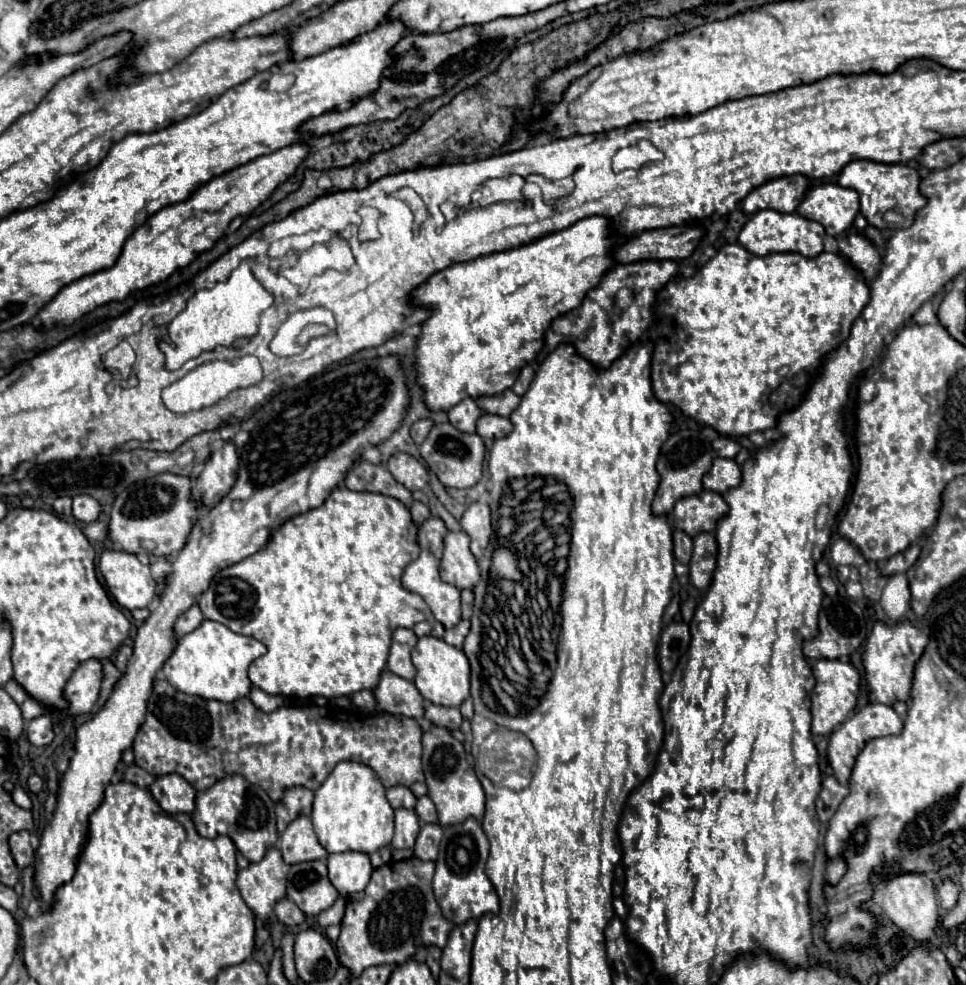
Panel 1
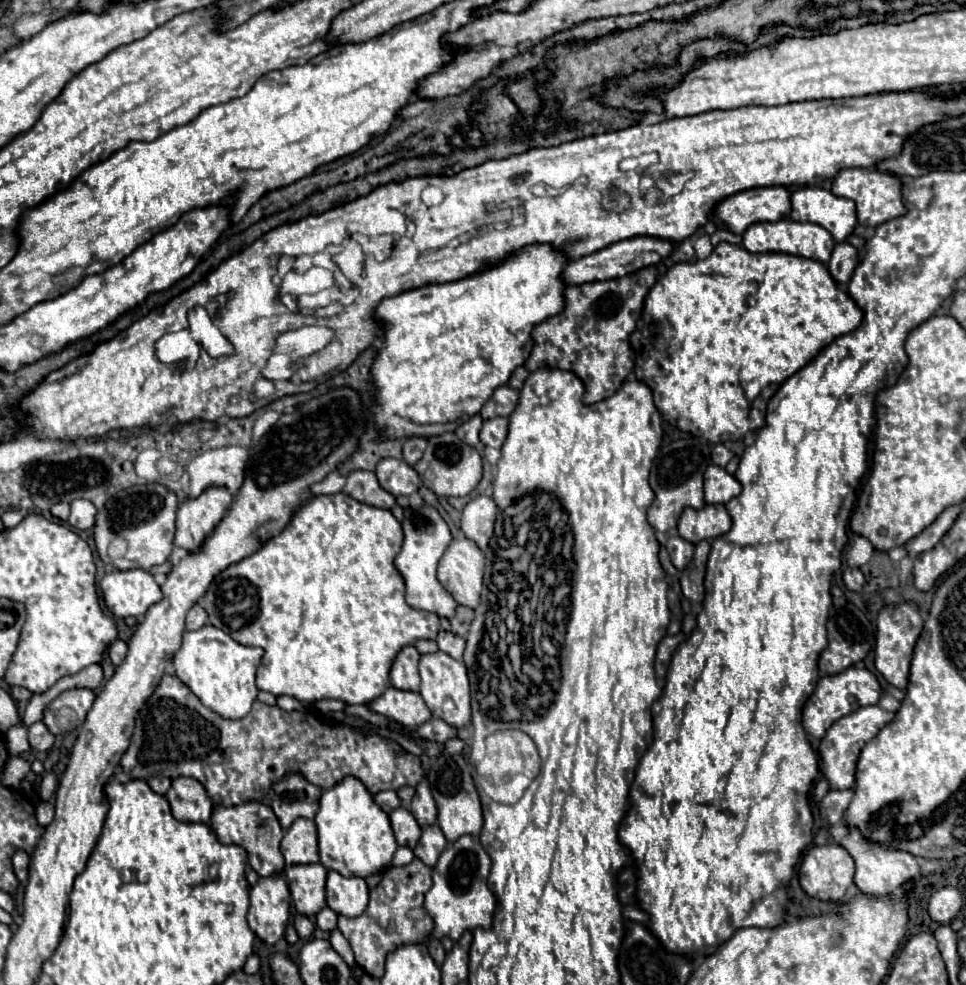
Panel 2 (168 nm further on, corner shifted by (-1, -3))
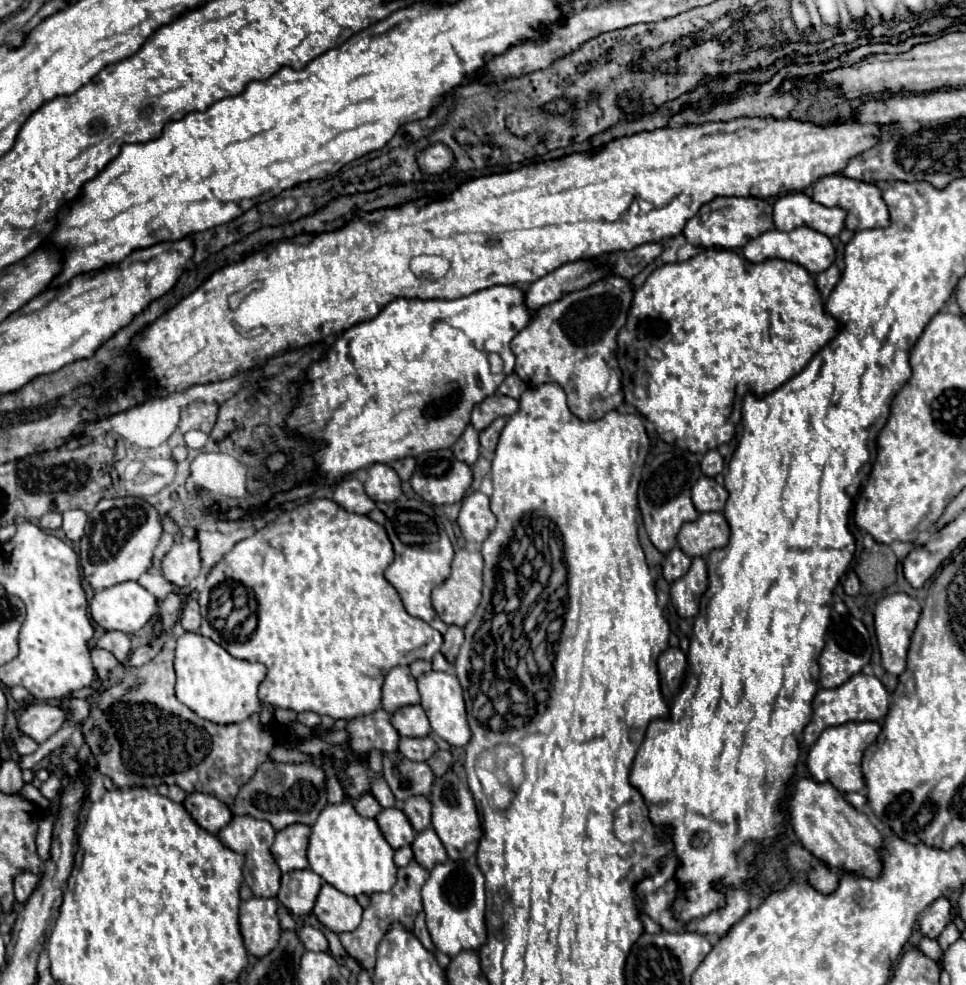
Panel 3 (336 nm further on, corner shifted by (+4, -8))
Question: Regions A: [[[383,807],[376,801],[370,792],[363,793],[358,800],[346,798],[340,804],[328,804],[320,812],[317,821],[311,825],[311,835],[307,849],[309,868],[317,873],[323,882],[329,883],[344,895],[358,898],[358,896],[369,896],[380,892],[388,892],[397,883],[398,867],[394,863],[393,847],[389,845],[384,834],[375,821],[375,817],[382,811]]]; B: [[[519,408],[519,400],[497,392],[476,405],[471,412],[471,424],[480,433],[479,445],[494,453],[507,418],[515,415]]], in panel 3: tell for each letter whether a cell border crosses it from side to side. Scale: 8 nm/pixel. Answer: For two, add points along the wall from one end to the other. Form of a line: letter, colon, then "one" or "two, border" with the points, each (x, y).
A: two, border (353, 800), (353, 808), (359, 814), (374, 819)
B: two, border (506, 418), (498, 416), (486, 428), (478, 431)

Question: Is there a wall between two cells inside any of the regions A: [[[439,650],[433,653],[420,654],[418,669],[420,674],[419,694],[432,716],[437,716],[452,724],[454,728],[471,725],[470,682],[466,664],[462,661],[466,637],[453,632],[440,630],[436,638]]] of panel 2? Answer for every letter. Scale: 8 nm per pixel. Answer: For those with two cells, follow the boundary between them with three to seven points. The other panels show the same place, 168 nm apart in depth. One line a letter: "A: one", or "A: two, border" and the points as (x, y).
A: two, border (439, 649), (450, 655), (461, 661)

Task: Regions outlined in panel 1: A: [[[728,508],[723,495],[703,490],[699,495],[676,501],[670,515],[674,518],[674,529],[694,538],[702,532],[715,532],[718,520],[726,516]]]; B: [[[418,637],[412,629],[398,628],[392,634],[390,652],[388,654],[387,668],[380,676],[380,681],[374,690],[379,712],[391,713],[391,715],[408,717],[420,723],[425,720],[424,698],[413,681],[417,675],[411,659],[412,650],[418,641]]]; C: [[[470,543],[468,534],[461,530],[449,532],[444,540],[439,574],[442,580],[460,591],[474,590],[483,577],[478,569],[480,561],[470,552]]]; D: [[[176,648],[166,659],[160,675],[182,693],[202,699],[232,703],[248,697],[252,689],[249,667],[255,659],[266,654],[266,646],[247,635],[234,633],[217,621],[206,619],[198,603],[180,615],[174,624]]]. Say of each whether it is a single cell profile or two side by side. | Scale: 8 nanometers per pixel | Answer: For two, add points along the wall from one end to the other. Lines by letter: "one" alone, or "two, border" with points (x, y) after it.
A: one
B: two, border (386, 668), (399, 676), (412, 681)
C: one
D: two, border (204, 617), (200, 624), (177, 640)

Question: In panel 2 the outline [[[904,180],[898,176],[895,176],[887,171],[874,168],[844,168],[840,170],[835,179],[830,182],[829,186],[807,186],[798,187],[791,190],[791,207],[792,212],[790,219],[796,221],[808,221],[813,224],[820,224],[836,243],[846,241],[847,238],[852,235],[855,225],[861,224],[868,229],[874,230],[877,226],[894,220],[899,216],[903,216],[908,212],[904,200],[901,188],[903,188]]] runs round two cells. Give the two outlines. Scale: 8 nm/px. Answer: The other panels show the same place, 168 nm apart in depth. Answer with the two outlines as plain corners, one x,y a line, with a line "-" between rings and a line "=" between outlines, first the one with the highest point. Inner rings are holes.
844,168
829,184
829,189
835,196
849,198
855,202
858,224
874,230
877,226
903,216
908,212
901,188
904,180
887,171
874,168
=
827,186
793,188
791,207
790,219
820,224
836,243
846,241
858,223
855,202
835,196

